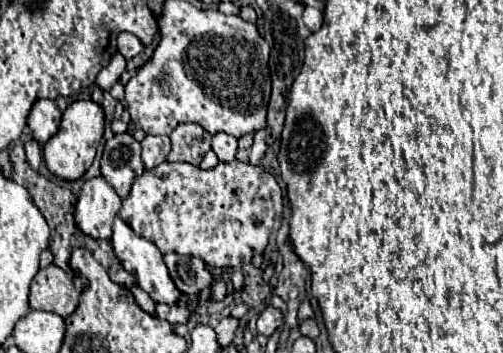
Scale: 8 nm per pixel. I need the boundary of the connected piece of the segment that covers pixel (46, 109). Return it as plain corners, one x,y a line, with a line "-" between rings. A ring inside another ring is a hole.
39,100
33,104
29,114
29,128
33,132
33,138
41,144
45,144
51,136
55,136
61,122
61,112
53,100

